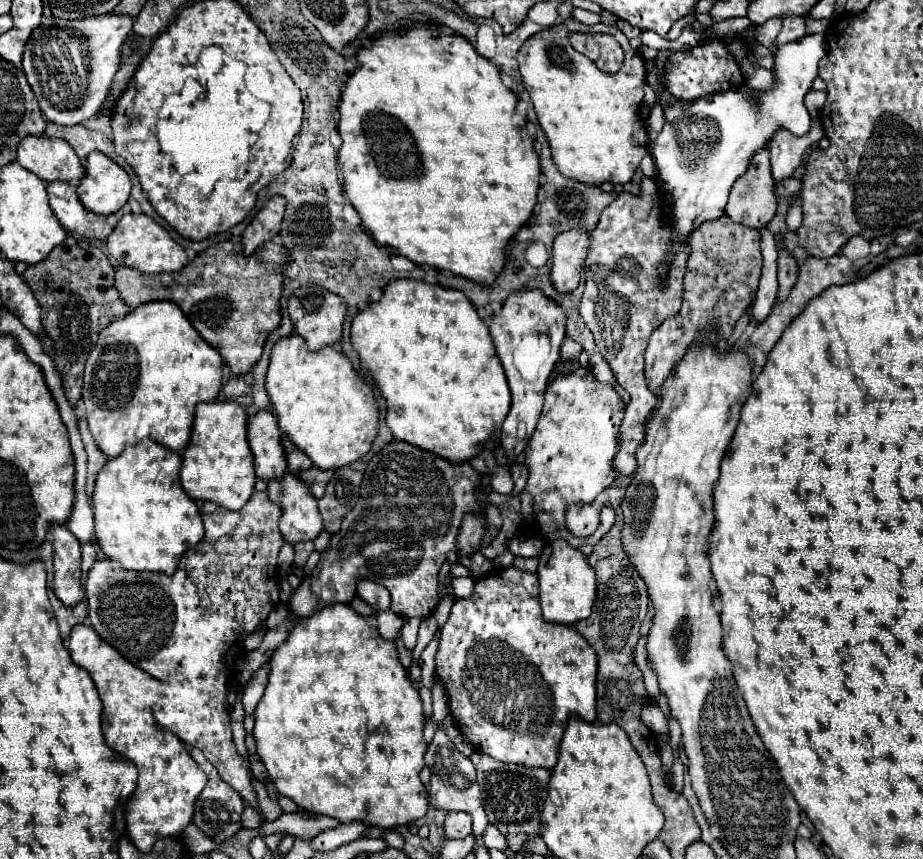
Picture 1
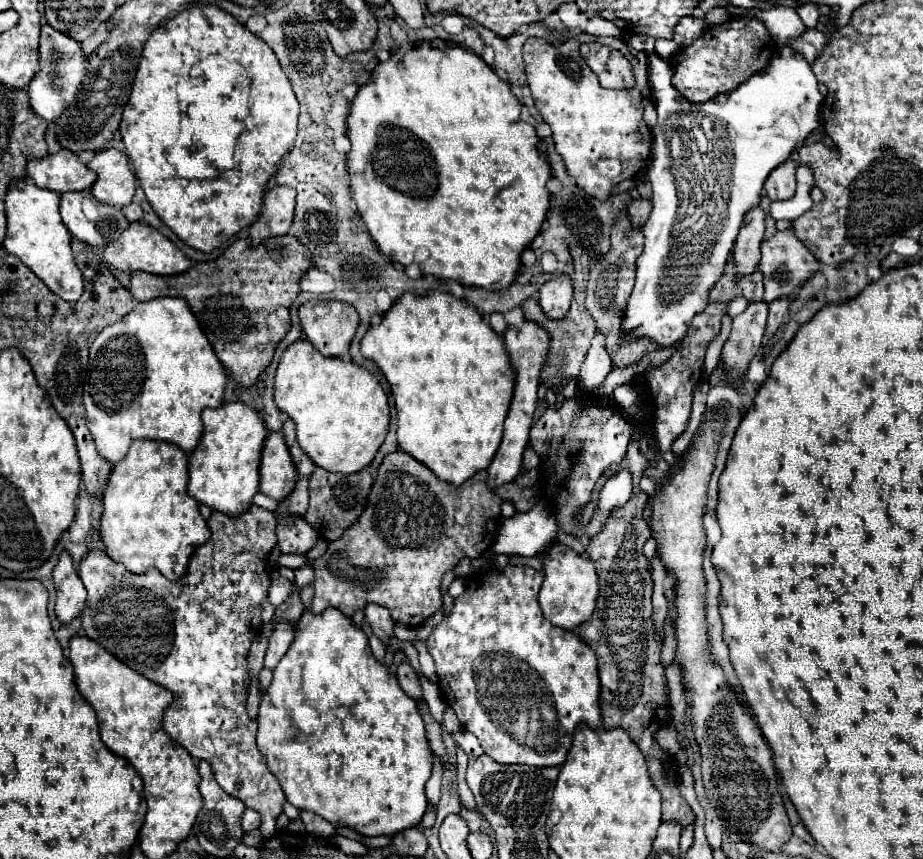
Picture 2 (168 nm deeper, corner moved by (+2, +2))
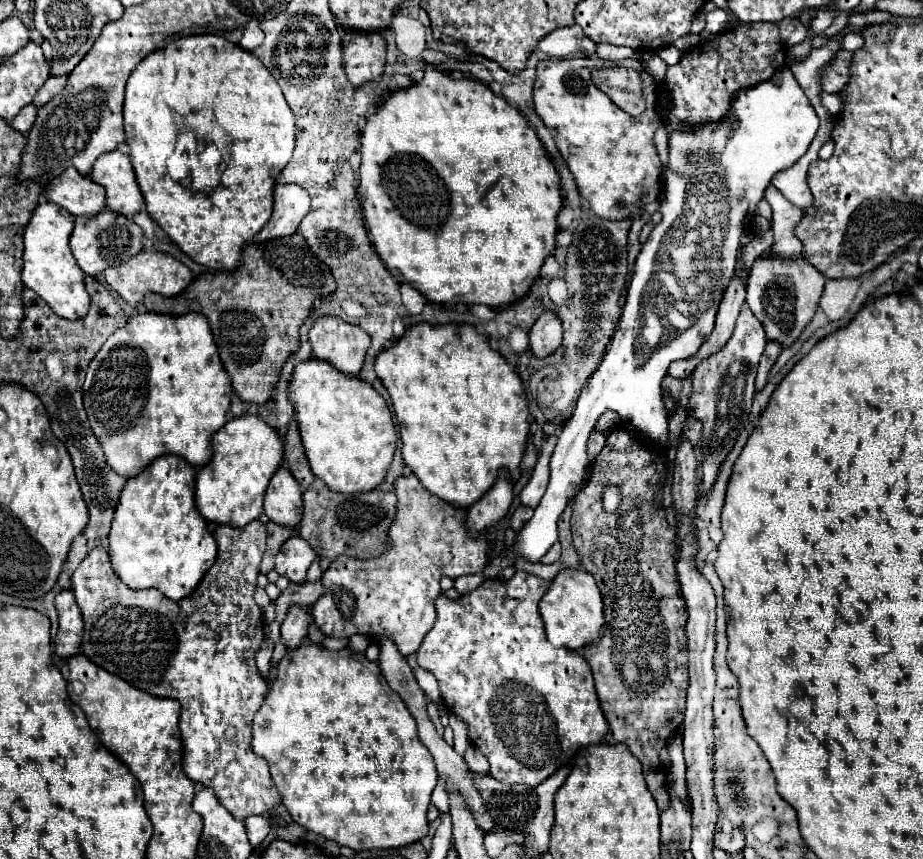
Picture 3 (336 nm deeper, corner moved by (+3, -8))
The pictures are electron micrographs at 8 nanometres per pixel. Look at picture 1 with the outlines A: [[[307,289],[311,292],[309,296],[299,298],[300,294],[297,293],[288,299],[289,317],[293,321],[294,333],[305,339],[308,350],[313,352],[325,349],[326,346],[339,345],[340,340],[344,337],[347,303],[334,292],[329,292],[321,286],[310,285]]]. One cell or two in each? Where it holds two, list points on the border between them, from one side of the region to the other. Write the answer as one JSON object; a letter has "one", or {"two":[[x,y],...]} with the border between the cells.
{"A":"one"}

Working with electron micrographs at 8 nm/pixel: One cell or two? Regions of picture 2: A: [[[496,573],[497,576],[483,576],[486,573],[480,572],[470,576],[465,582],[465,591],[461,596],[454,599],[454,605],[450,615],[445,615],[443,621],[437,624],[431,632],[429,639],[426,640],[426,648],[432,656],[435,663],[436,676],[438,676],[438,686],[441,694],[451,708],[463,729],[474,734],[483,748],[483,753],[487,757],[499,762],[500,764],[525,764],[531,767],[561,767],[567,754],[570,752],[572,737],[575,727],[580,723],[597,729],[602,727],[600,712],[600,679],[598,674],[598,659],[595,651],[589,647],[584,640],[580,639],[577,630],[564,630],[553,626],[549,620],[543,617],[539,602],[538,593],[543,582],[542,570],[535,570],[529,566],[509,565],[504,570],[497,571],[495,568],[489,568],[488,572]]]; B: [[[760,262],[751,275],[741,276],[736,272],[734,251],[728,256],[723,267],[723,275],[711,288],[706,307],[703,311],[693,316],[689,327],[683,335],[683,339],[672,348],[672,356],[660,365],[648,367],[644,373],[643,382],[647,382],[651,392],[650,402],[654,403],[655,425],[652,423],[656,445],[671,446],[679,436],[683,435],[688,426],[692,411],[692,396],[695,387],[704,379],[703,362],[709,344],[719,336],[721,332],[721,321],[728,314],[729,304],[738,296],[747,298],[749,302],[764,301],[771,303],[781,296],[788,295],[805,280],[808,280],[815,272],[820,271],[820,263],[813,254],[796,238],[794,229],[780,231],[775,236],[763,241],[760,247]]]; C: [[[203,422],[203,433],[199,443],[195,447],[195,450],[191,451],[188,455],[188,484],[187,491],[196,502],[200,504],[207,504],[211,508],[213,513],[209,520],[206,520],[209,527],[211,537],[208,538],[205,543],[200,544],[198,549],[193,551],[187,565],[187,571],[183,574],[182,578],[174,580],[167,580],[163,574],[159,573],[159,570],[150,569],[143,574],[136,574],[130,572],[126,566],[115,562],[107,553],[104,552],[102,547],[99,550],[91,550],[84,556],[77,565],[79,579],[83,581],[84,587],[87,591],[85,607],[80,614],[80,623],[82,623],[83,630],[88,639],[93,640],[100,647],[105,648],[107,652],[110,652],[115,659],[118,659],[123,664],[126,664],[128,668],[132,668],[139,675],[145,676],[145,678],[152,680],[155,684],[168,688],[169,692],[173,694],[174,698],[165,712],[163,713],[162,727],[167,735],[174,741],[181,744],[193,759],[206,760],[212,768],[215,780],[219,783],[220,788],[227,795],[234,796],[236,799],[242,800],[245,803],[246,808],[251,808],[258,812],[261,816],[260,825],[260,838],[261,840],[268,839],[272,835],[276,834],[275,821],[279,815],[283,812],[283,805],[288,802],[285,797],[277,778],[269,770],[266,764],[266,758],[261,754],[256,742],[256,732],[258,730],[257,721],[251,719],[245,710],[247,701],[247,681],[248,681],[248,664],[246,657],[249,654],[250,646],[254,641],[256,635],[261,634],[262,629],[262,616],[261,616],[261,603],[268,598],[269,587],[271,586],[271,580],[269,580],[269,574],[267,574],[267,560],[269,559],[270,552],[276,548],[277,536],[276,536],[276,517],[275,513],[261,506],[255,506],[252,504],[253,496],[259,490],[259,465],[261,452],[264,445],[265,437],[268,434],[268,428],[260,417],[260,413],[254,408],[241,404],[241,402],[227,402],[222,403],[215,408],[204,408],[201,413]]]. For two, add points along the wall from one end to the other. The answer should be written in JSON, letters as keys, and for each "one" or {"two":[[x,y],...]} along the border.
{"A":"one","B":{"two":[[758,267],[757,269],[762,274],[762,284],[764,287],[763,300]]},"C":{"two":[[252,504],[243,513],[237,515],[226,515],[218,509],[213,510]]}}

